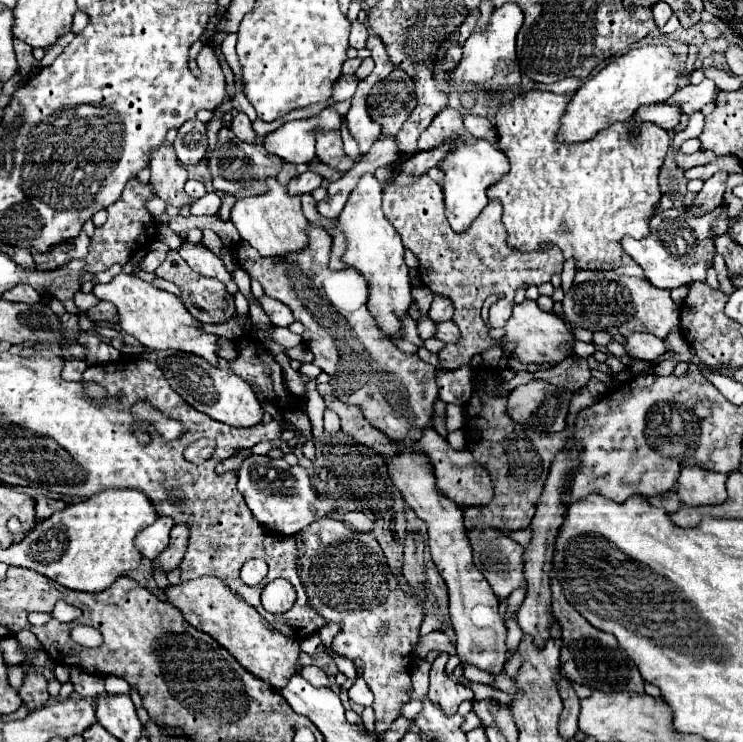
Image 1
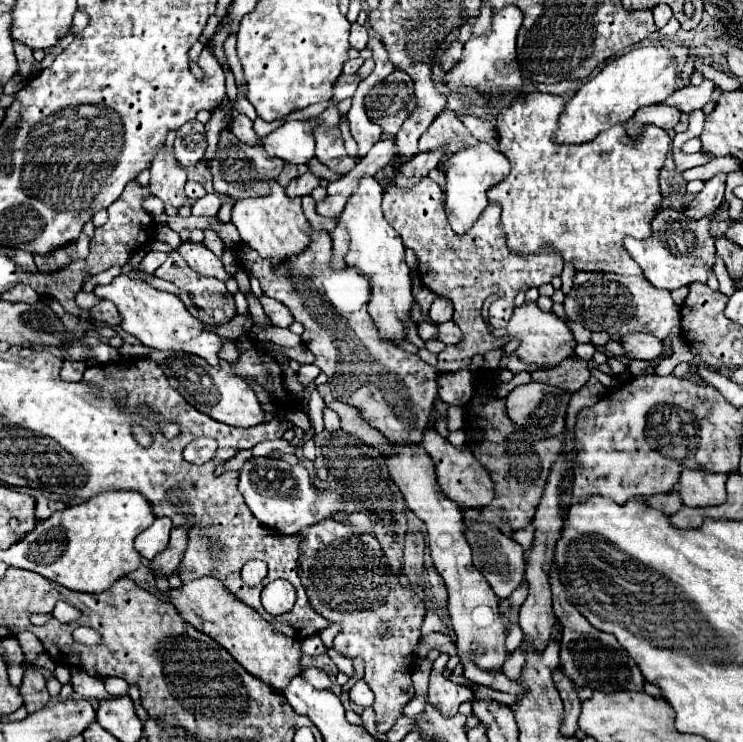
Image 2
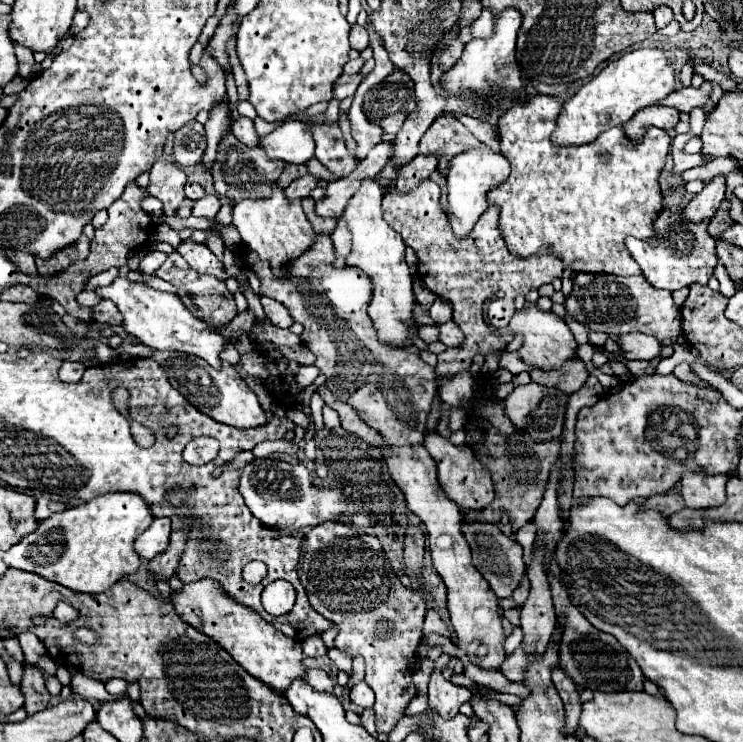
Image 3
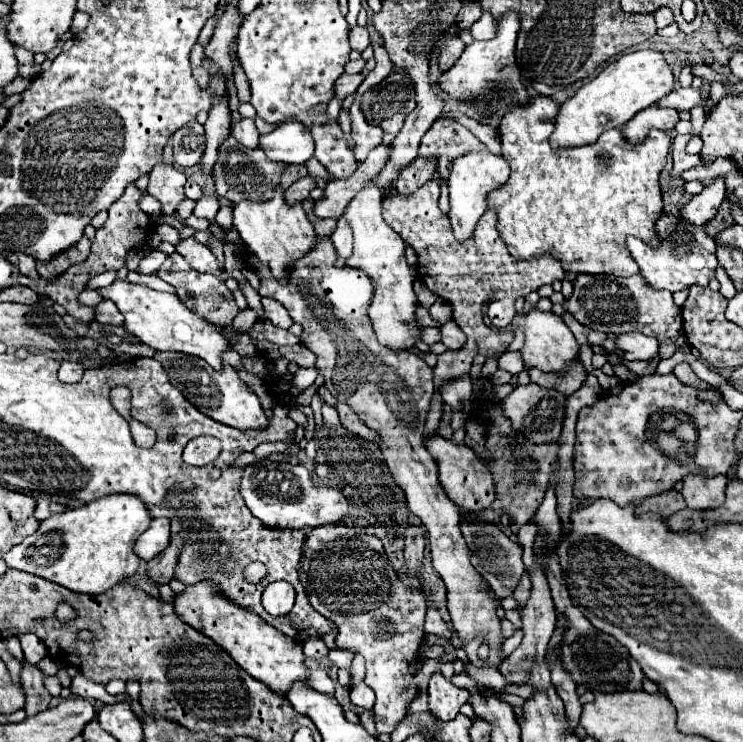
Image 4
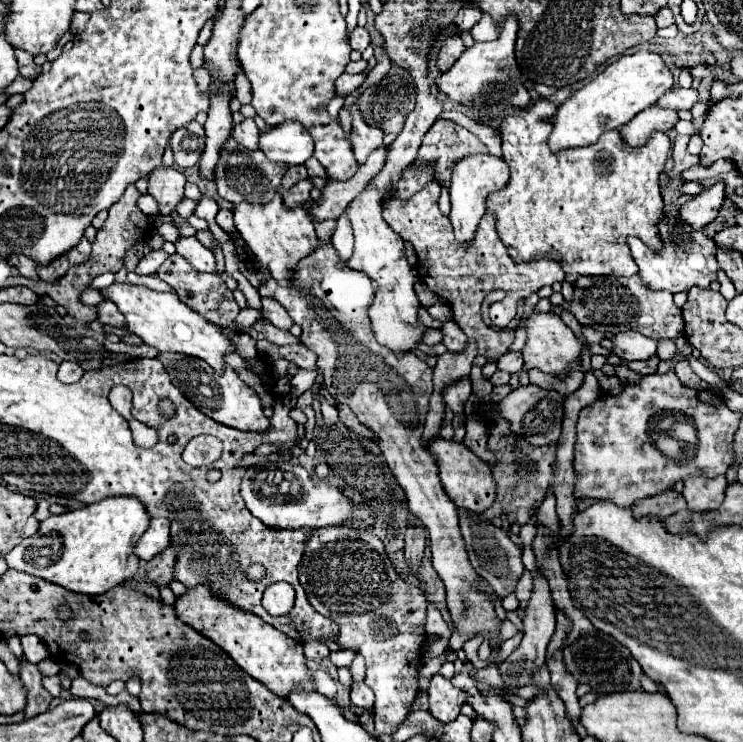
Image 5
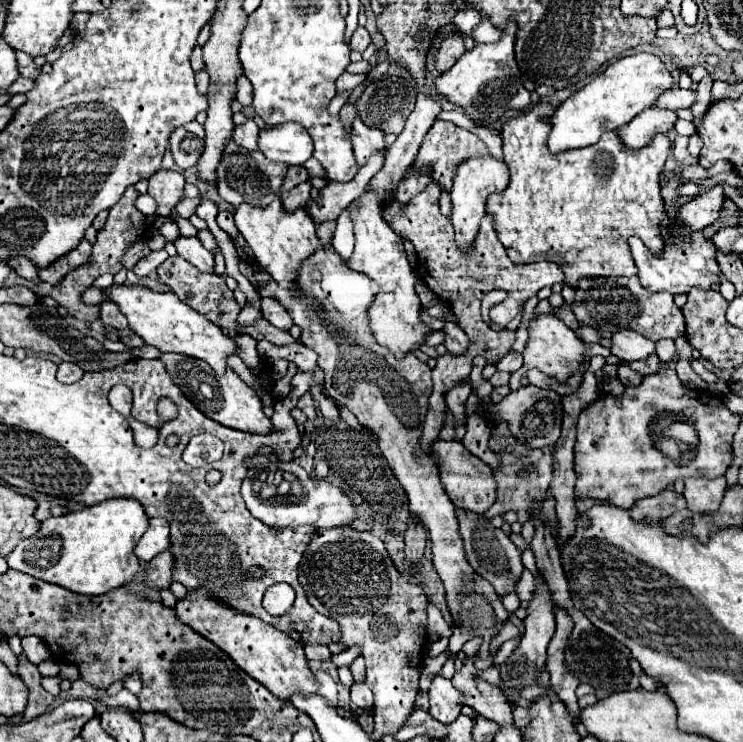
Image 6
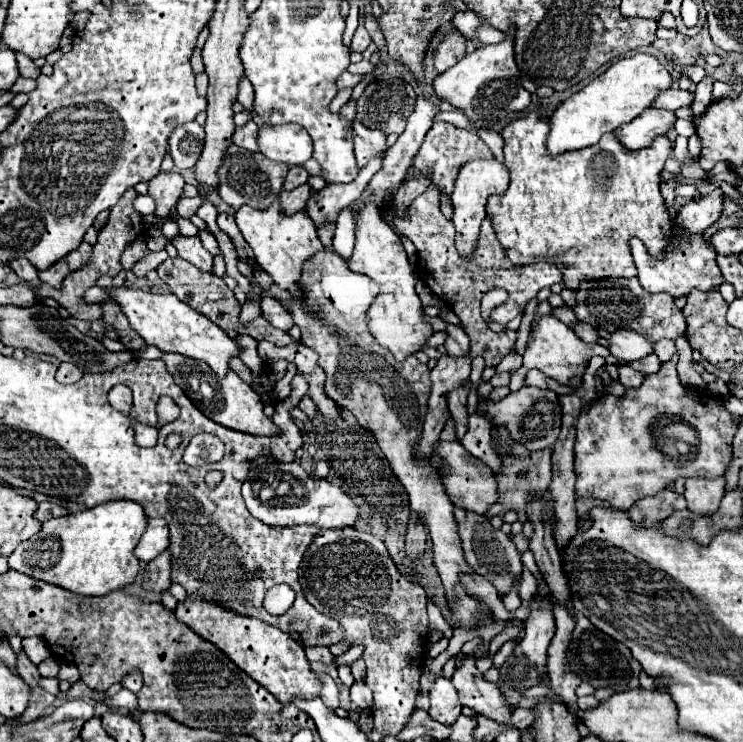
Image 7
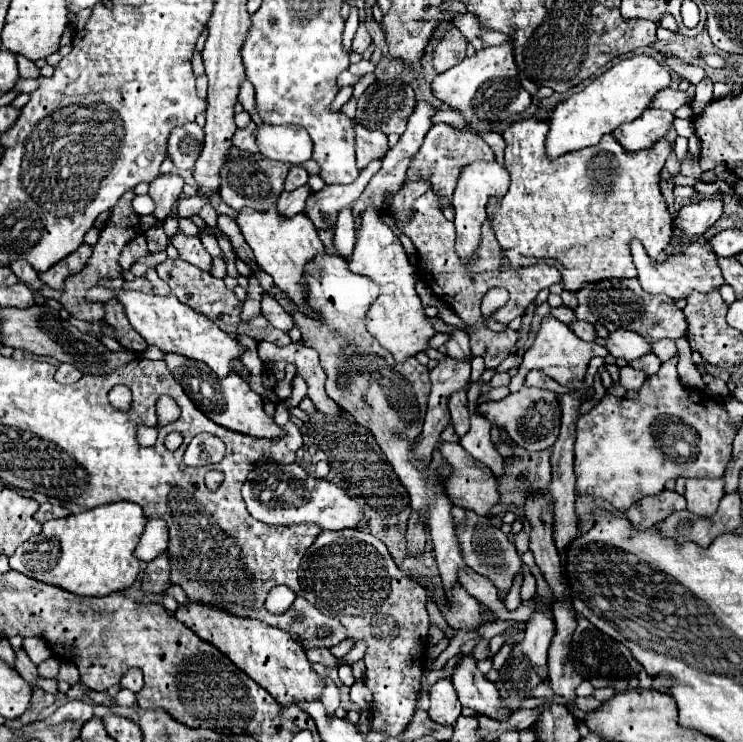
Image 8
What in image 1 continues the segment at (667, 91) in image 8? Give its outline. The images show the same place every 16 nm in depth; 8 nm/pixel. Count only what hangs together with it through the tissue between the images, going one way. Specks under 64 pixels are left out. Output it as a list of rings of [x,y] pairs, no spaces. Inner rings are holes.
[[[706,78],[706,80],[704,80],[702,84],[698,84],[698,86],[688,84],[688,86],[676,90],[676,92],[668,98],[666,104],[676,104],[676,106],[682,108],[684,114],[690,116],[692,112],[702,110],[708,102],[712,102],[714,92],[716,92],[716,84]]]

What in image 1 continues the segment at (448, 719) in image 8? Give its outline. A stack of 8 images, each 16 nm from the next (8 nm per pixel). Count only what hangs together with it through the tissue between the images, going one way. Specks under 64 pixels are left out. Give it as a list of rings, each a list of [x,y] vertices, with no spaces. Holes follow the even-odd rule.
[[[440,656],[434,660],[432,664],[432,670],[430,670],[430,692],[428,692],[428,700],[432,704],[438,704],[440,710],[448,716],[456,714],[458,712],[458,706],[464,702],[464,700],[472,700],[474,694],[468,686],[464,684],[456,684],[452,682],[446,674],[444,674],[444,666],[446,666],[446,660],[448,656]]]

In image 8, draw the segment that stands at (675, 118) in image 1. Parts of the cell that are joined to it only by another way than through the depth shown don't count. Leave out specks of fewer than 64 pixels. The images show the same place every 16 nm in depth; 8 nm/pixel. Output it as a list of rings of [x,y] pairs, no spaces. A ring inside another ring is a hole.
[[[646,108],[642,116],[638,116],[628,124],[622,124],[612,134],[618,140],[618,144],[622,144],[622,148],[634,152],[634,150],[650,148],[652,144],[656,144],[656,140],[664,138],[672,122],[674,122],[672,112]]]

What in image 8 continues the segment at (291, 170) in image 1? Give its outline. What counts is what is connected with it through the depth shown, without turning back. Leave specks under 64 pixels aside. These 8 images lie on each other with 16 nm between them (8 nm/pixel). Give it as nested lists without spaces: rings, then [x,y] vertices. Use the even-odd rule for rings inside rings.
[[[294,166],[286,176],[286,188],[284,190],[292,192],[292,190],[306,186],[306,184],[308,184],[308,172],[302,166]]]

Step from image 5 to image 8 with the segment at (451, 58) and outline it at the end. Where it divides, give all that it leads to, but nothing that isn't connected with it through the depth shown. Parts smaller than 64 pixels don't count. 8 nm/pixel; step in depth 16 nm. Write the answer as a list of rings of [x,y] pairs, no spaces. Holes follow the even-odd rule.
[[[452,26],[434,48],[434,68],[436,72],[444,72],[456,66],[464,56],[466,56],[466,38],[456,26]]]

